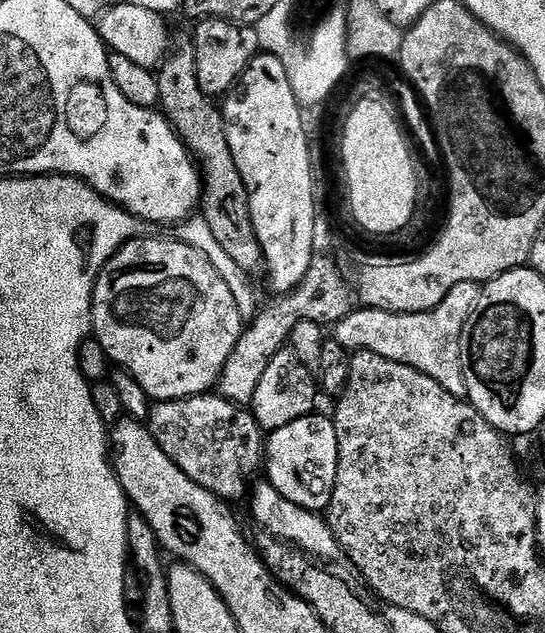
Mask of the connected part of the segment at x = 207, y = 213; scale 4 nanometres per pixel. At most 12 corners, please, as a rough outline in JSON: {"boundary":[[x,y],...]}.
{"boundary":[[191,39],[156,78],[159,107],[200,169],[202,215],[250,274],[264,255],[223,111]]}

